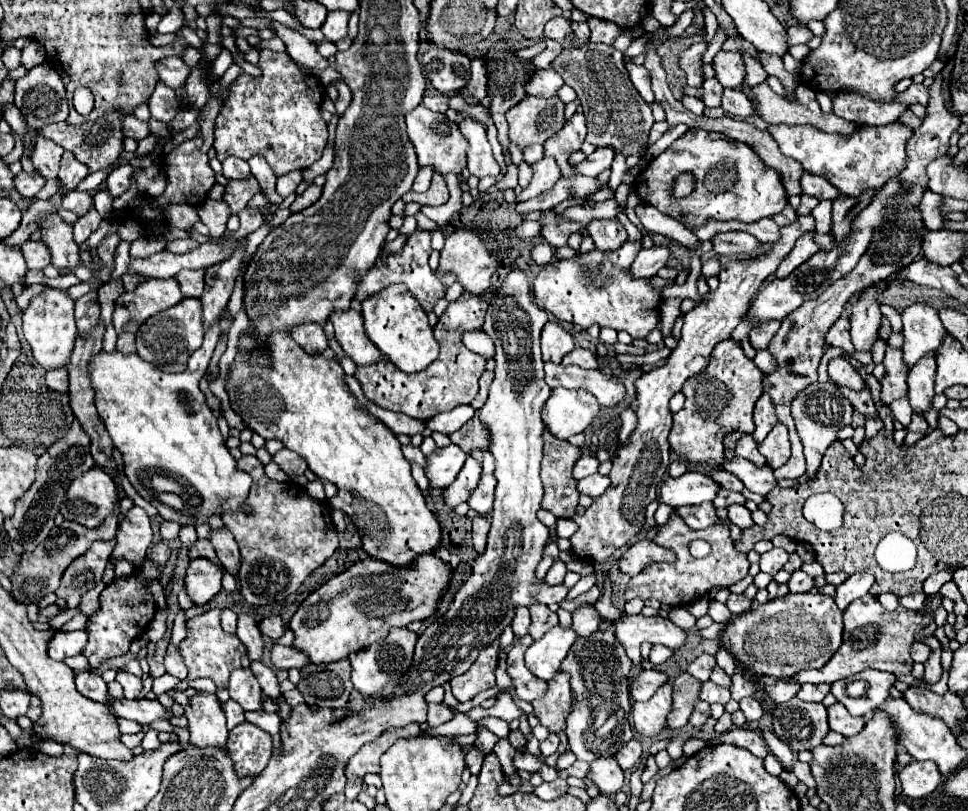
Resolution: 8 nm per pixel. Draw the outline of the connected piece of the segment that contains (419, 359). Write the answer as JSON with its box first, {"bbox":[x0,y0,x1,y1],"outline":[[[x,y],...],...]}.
{"bbox":[362,285,438,373],"outline":[[[388,285],[362,301],[362,315],[368,339],[404,373],[422,371],[438,357],[438,343],[428,323],[426,311],[406,285]]]}

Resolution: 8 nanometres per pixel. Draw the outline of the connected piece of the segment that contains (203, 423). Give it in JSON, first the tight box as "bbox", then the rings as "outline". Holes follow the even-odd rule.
{"bbox":[90,323,252,525],"outline":[[[216,323],[210,329],[210,335],[204,335],[202,347],[194,351],[189,358],[184,373],[164,373],[162,369],[154,367],[152,363],[146,363],[144,359],[140,359],[136,353],[124,355],[120,351],[112,351],[112,353],[100,351],[90,361],[90,385],[94,389],[94,403],[98,407],[98,417],[104,423],[114,447],[122,453],[124,475],[130,479],[134,489],[158,509],[158,513],[166,521],[178,521],[182,525],[184,523],[196,523],[196,515],[198,515],[198,523],[206,523],[210,519],[210,515],[214,515],[214,513],[222,513],[224,509],[240,507],[248,495],[250,485],[252,485],[252,477],[248,473],[236,469],[236,459],[230,455],[230,451],[224,445],[222,435],[218,431],[216,415],[208,409],[208,405],[204,401],[204,393],[198,389],[198,383],[204,377],[208,363],[212,359],[214,347],[218,343],[218,331],[220,331],[220,325]],[[152,471],[174,473],[174,477],[180,477],[188,485],[192,485],[196,489],[196,495],[202,499],[196,515],[184,515],[182,511],[176,511],[172,507],[162,505],[158,501],[158,497],[154,495],[154,491],[148,489],[146,477]]]}

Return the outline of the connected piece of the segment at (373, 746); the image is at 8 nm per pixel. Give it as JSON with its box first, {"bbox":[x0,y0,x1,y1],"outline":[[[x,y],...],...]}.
{"bbox":[346,725,416,781],"outline":[[[416,725],[404,727],[404,729],[390,729],[386,731],[382,737],[378,737],[374,743],[368,743],[366,747],[362,747],[348,763],[346,767],[346,777],[348,781],[354,779],[362,779],[368,773],[378,773],[380,771],[380,757],[382,753],[400,737],[414,737],[416,735]]]}

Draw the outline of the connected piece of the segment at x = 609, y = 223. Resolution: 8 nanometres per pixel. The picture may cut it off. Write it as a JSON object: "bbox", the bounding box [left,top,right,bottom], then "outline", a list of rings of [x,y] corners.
{"bbox":[586,219,626,251],"outline":[[[594,219],[586,225],[590,237],[600,251],[616,251],[626,241],[626,229],[618,219]]]}

